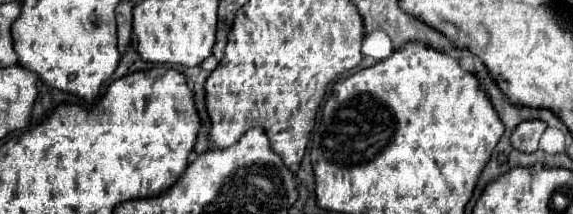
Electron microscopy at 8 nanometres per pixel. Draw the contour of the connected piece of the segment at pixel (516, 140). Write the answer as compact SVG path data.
M538 119L520 123L510 137L512 147L518 151L524 151L524 153L534 153L538 149L538 139L544 133L544 129L546 129L544 121L538 121Z

